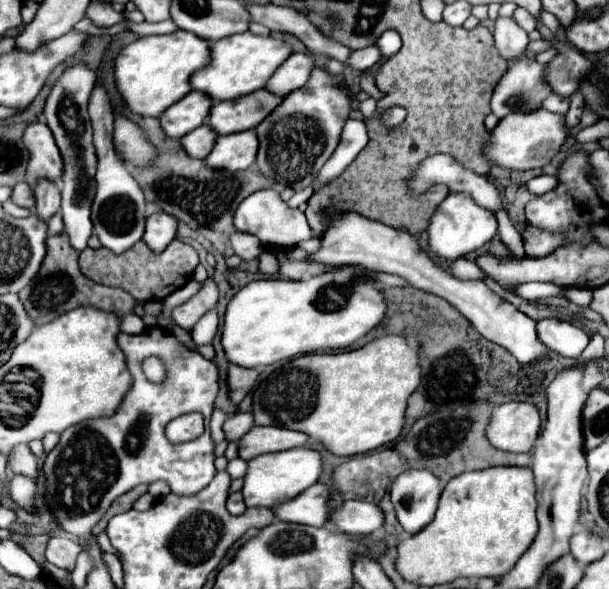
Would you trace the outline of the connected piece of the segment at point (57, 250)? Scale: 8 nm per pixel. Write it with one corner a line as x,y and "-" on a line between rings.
65,235
47,237
47,255
45,255
45,261
41,263
37,277
25,289
19,291
19,299
25,305
25,311
29,313
31,321
35,325
49,323
49,321
57,319
59,315
63,315
75,307
81,307
81,305
93,305
95,309
111,311
117,315
133,313
133,307
137,305
137,301
123,289
105,287
105,285
99,285
99,283
87,279
85,275
81,275
77,257
79,257
79,251
75,251
69,245

